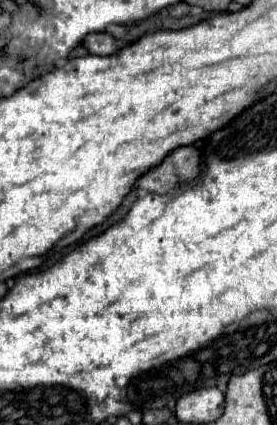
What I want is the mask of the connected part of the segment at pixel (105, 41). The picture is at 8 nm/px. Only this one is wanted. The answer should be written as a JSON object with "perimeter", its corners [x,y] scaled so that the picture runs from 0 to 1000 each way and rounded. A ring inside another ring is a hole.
{"perimeter":[[[325,78],[296,106],[332,125],[332,129],[404,129],[426,111],[412,106],[412,87],[390,78]]]}

